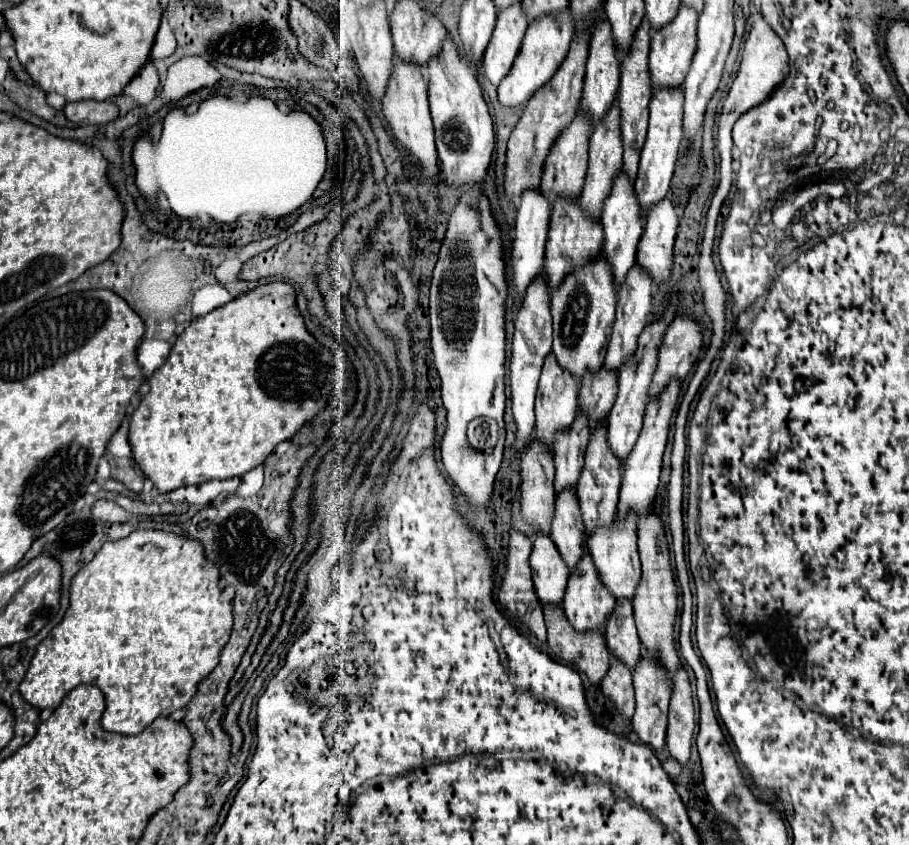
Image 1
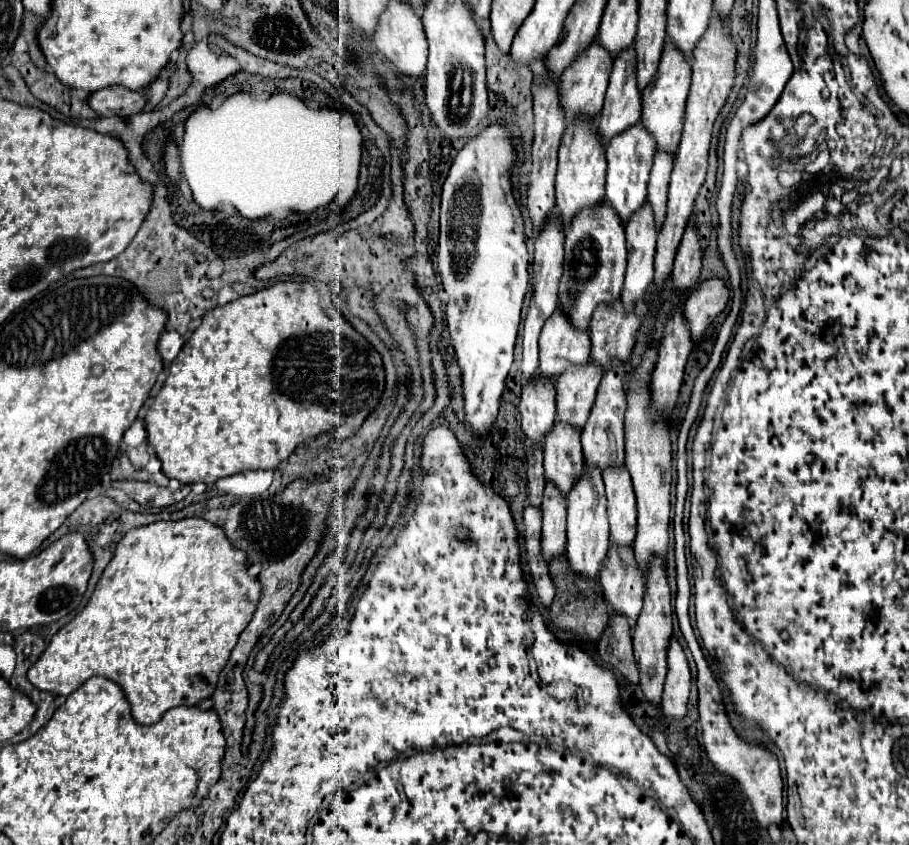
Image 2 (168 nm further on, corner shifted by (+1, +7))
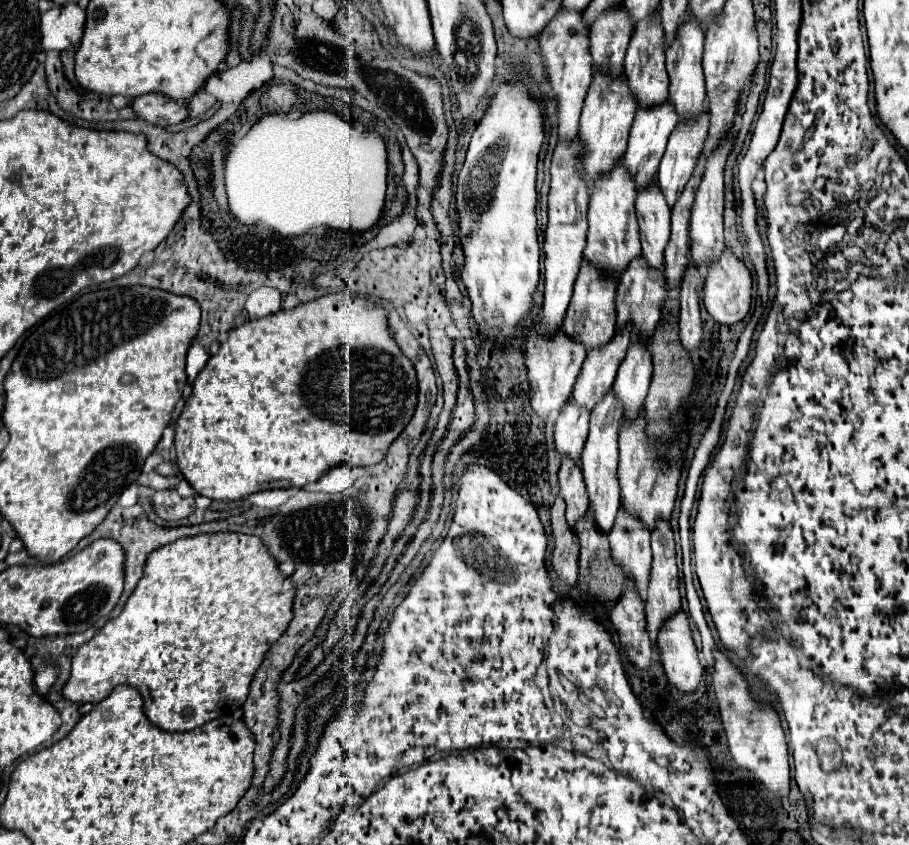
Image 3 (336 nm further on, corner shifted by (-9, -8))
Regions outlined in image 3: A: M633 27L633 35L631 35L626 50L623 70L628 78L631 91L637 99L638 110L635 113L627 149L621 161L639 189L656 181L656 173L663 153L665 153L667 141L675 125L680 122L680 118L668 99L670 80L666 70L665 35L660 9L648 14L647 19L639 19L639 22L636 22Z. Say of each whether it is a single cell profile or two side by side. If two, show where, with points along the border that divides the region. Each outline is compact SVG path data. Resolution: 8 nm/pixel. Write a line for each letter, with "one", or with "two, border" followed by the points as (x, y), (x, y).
A: two, border (667, 99), (654, 105), (638, 107)

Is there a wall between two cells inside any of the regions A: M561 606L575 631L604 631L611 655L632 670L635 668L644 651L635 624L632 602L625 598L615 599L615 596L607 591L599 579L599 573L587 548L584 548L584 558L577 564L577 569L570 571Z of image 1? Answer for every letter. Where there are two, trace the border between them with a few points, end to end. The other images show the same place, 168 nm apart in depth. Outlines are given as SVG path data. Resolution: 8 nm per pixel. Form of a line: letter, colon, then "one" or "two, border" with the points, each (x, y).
A: two, border (617, 599), (612, 612), (606, 620), (604, 631)

